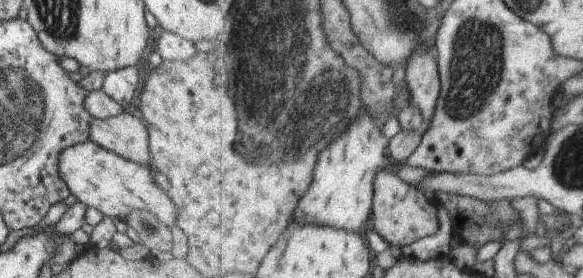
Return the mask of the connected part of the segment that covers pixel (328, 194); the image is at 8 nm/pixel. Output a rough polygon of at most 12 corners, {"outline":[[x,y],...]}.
{"outline":[[369,107],[320,152],[291,221],[370,224],[393,162]]}

